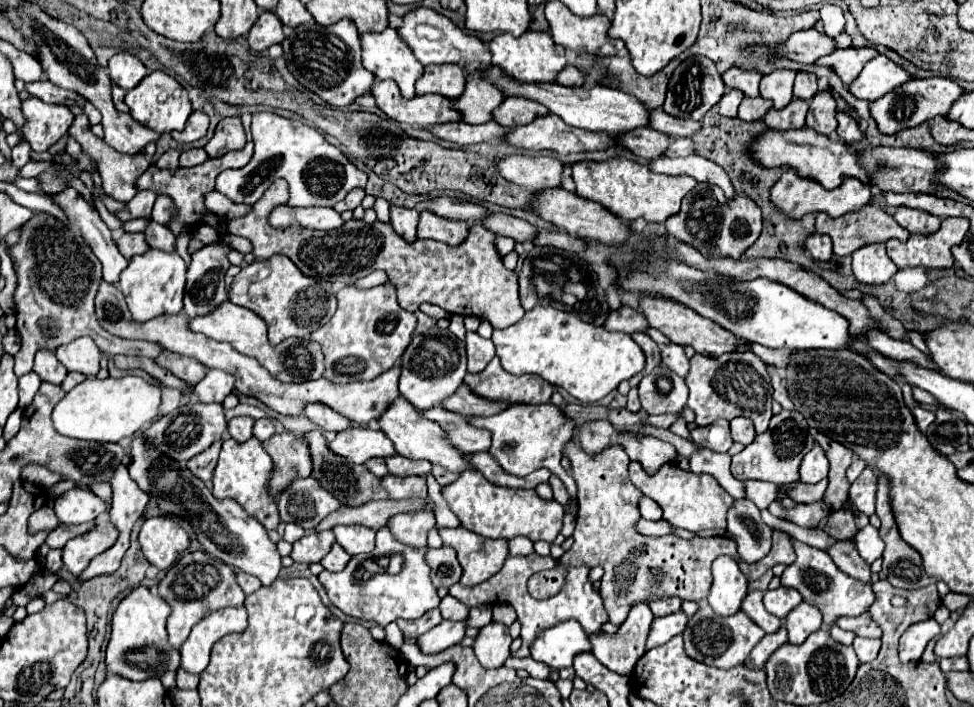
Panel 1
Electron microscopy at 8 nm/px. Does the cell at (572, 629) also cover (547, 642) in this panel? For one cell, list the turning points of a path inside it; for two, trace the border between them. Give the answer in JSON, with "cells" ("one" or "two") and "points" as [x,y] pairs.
{"cells":"one","points":[[559,638]]}

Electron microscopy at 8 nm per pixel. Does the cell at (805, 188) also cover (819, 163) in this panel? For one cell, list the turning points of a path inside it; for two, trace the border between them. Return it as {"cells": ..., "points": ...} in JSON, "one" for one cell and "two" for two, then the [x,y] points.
{"cells":"two","points":[[788,167],[796,170],[804,177],[815,179],[826,189],[839,187],[846,177],[855,177],[856,179],[861,179],[864,183],[871,184]]}

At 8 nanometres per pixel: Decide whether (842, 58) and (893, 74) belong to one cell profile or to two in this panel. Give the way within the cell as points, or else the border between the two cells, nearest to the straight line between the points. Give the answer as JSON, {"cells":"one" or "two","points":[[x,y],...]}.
{"cells":"two","points":[[849,86],[858,78],[866,63],[879,54]]}

